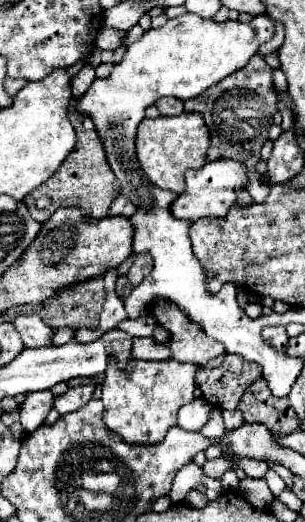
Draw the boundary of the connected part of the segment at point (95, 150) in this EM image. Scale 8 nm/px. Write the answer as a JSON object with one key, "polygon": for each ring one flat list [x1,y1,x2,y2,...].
{"polygon":[[72,98,70,112,68,112,70,120,76,128,76,136,78,136,76,148,62,162,58,172,54,172,54,176,50,176,50,180,40,184,34,192,30,192,24,198,24,204,30,210,30,216,40,224,46,222,52,216,52,212,62,208,62,206,78,206,90,218,104,218,108,214,108,208,110,208,112,200,120,194,118,180,108,166,106,152,104,152,102,140,100,140,100,136,94,128,94,122,90,122,90,116,84,116,82,112,78,112,76,104,78,104,78,98]]}

